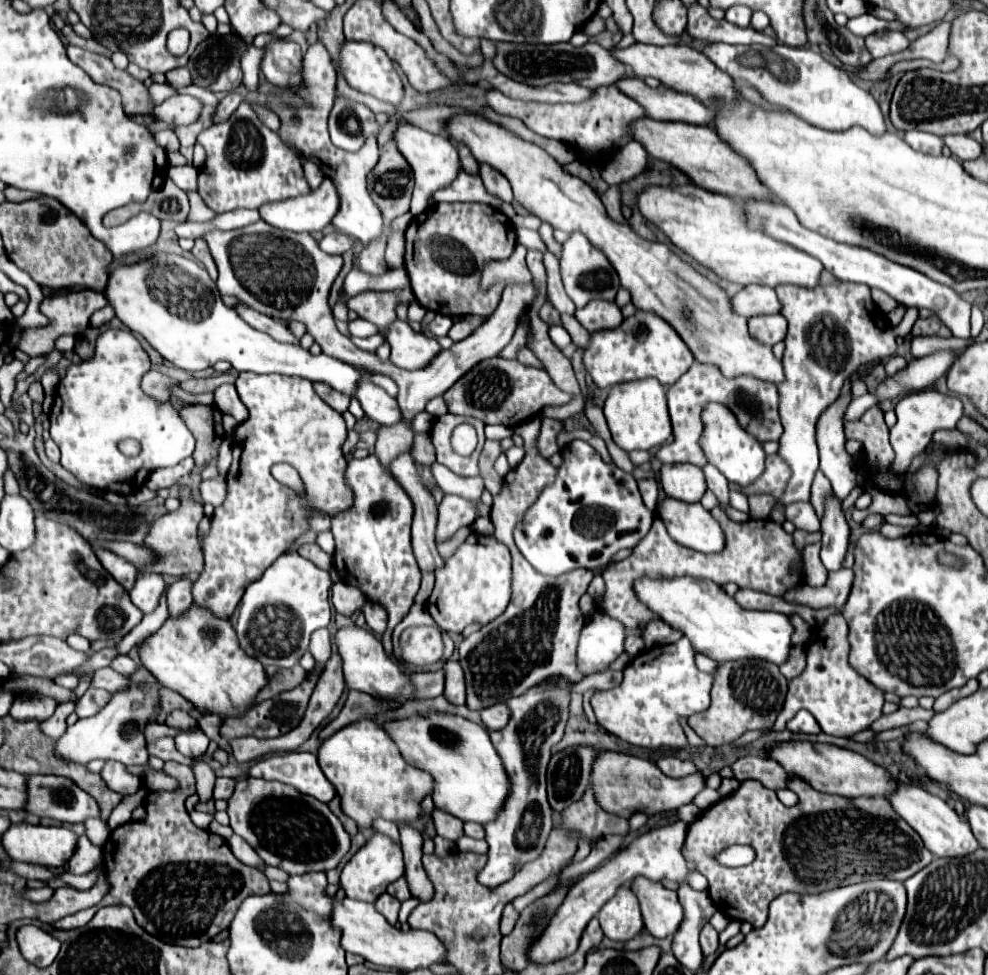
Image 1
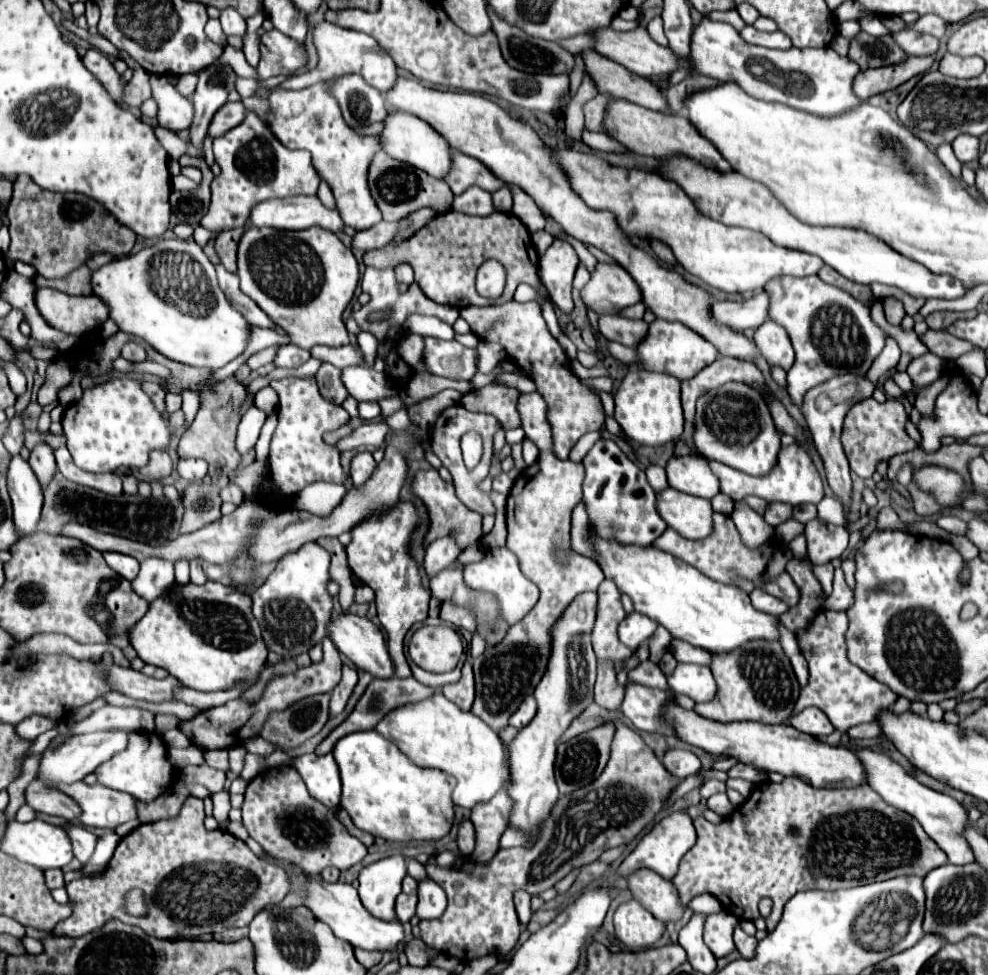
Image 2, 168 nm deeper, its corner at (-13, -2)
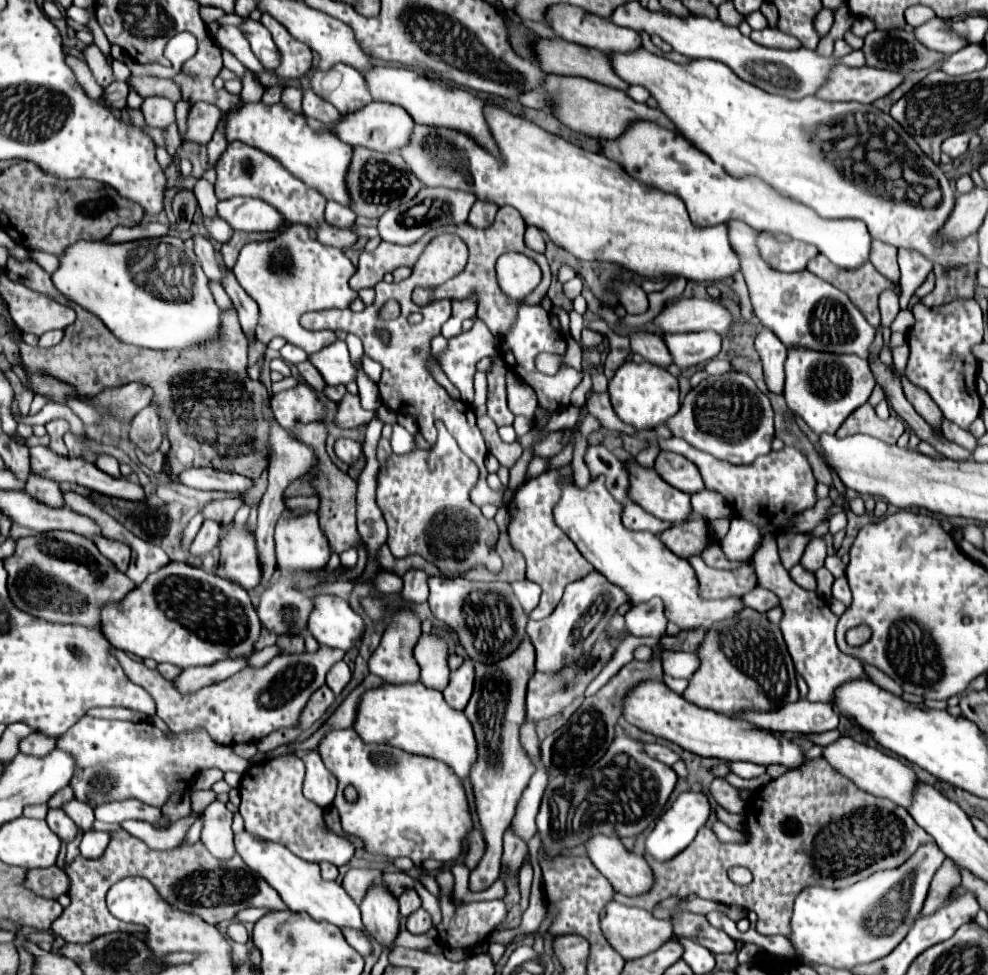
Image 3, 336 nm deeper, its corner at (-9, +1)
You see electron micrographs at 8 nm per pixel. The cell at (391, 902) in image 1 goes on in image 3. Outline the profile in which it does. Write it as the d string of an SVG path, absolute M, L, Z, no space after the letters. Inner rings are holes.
M408 888L400 898L398 898L398 902L400 902L400 914L406 918L406 916L410 916L412 912L416 912L418 908L420 908L420 896L416 894L416 890L414 888Z

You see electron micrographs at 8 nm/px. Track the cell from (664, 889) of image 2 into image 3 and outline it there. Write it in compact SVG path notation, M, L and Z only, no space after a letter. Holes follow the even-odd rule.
M596 834L588 842L584 842L584 848L596 870L600 870L604 878L608 878L616 892L638 896L650 890L654 874L648 862L644 860L644 856L626 850L620 838Z

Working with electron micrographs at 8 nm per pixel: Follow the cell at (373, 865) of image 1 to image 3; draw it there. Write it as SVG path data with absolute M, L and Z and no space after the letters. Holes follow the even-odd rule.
M376 880L366 898L360 904L362 922L366 932L382 944L382 948L392 950L394 940L400 932L400 914L398 914L398 900L392 894L386 894L380 880Z

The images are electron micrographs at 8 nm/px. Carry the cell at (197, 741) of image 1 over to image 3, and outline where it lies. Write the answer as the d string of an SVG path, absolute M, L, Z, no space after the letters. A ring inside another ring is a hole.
M84 716L72 730L60 736L56 748L72 754L76 760L76 770L68 784L74 790L74 798L94 808L126 798L136 798L150 806L164 806L174 792L188 790L200 770L218 768L222 772L234 770L244 774L250 766L248 760L234 754L232 746L214 742L204 728L168 736L150 722L100 720L92 716Z

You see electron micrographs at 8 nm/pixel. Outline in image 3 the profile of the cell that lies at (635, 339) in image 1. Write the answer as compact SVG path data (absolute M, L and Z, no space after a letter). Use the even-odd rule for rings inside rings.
M686 332L664 336L674 364L690 368L700 362L708 362L720 352L720 334L716 332Z

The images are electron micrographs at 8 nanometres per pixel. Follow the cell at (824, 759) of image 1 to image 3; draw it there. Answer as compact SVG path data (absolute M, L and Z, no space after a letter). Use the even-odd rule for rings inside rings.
M656 678L644 680L628 692L628 698L624 698L624 704L622 704L622 716L626 718L628 724L648 734L654 734L658 738L666 738L698 756L720 758L728 762L746 760L746 762L754 762L762 766L784 764L788 768L798 768L804 762L804 754L800 746L782 738L780 734L772 734L748 722L740 722L736 718L718 714L714 710L706 710L696 704L690 704L680 694L672 692L662 680L656 680Z

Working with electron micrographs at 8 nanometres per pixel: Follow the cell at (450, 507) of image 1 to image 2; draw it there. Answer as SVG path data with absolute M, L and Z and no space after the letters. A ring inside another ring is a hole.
M442 537L442 539L436 539L428 545L426 549L426 557L424 557L424 567L426 567L426 573L428 577L432 573L438 573L440 569L452 565L458 555L460 555L460 545L456 541L456 537Z

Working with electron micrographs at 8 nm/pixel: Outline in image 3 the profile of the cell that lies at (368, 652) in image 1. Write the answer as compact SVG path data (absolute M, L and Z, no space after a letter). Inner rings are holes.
M320 594L312 598L312 612L308 616L308 632L318 640L318 644L350 650L356 640L364 634L364 620L358 616L350 604L340 596Z

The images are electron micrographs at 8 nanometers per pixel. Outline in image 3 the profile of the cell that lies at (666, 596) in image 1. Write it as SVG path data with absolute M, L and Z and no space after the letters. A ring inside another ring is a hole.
M560 478L560 502L554 506L554 522L566 532L566 536L576 544L576 548L580 550L580 554L600 572L604 574L612 584L620 586L624 592L628 592L632 604L640 604L640 602L648 602L650 598L658 596L664 600L666 606L666 616L668 620L676 622L682 630L688 628L698 628L704 626L704 630L708 630L712 626L712 622L716 622L718 618L728 618L732 614L736 614L738 610L744 608L742 600L704 600L698 596L698 580L696 574L692 570L692 566L684 560L678 558L676 554L672 554L658 536L650 534L650 532L634 532L624 528L622 524L622 510L624 506L612 498L612 494L608 492L608 488L604 486L602 478L590 478L586 488L578 488L574 482L570 482L568 478Z

